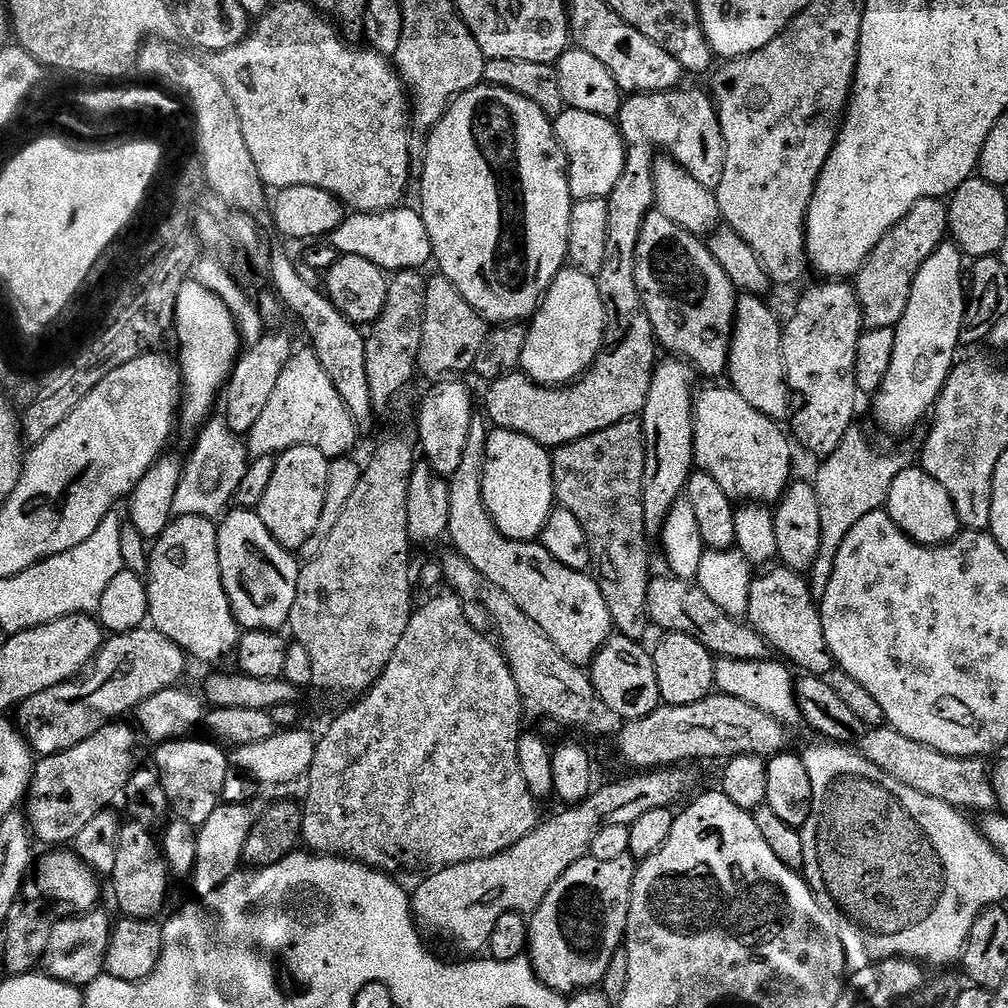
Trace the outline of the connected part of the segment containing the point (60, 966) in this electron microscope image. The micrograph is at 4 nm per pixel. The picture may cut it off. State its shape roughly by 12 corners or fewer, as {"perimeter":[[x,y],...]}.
{"perimeter":[[113,917],[56,920],[42,968],[83,989],[105,975]]}

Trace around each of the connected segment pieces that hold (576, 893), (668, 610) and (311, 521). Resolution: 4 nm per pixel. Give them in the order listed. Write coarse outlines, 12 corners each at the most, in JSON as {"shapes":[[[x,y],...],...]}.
{"shapes":[[[637,861],[574,862],[531,913],[540,981],[603,985]],[[653,575],[648,618],[713,657],[769,659],[752,625],[690,580]],[[312,446],[277,455],[258,511],[300,550],[326,506],[330,460]]]}

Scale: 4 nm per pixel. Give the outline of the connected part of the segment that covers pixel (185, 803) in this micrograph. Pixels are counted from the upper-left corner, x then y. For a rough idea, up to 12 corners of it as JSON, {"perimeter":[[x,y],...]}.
{"perimeter":[[208,738],[155,749],[175,819],[199,826],[222,803],[230,756]]}

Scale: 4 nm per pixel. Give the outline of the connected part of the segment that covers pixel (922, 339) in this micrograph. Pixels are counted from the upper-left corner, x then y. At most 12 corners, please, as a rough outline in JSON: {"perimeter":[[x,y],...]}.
{"perimeter":[[966,257],[918,270],[872,408],[900,436],[935,409],[958,360]]}

